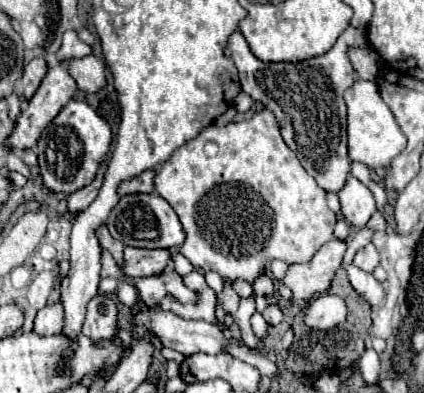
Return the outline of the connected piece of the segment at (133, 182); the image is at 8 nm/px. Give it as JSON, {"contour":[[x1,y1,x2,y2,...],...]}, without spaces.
{"contour":[[145,170,139,176,133,176,133,178,125,180,125,182,121,182,117,192,119,192,119,196,137,194,137,192,153,192,153,178,155,178,155,172]]}

